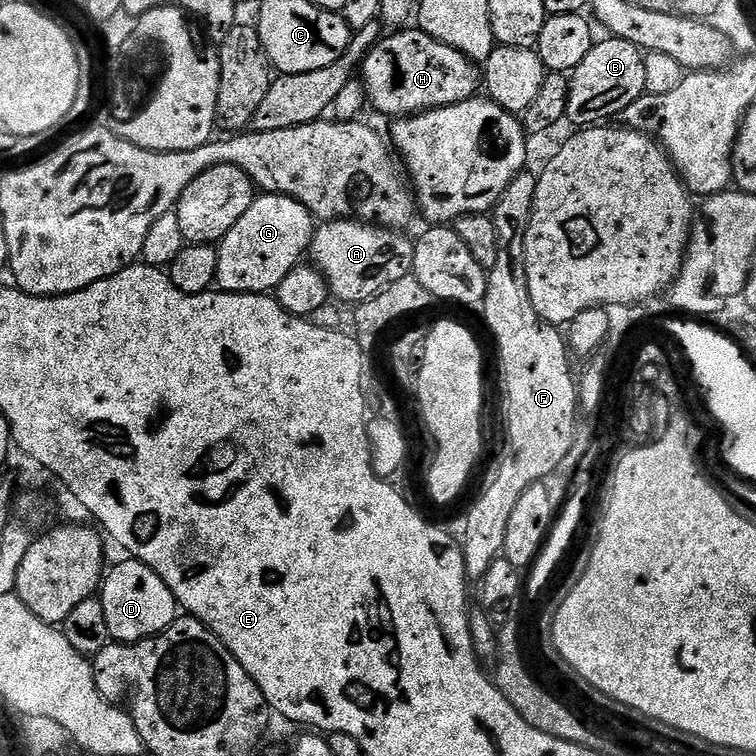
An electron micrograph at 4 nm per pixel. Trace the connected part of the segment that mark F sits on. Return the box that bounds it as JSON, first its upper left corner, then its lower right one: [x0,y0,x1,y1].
[463,171,578,553]

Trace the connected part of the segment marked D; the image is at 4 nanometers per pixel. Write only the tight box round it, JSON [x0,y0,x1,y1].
[98,558,178,646]

